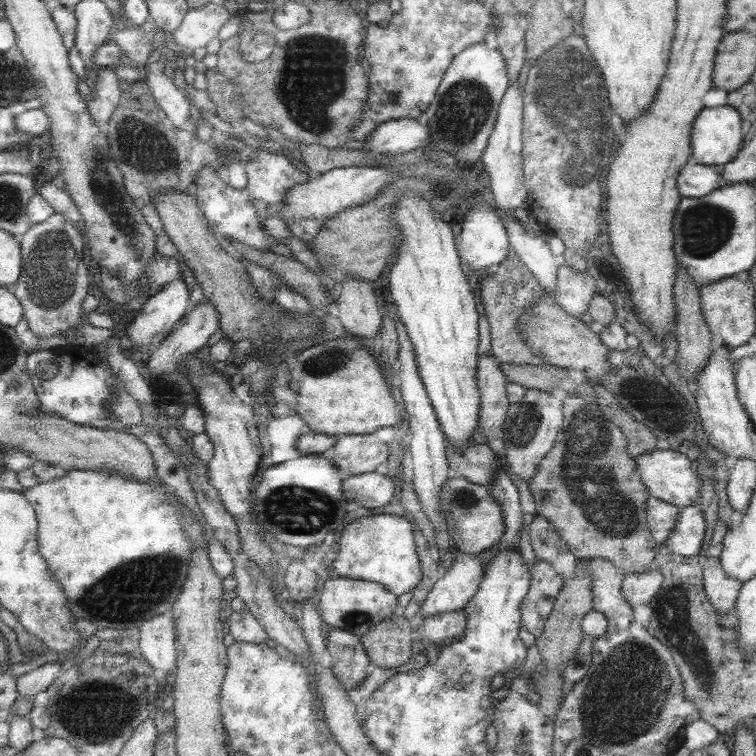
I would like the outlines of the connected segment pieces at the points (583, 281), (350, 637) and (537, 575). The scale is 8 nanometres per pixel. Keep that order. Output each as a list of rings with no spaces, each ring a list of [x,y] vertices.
[[[560,261],[554,299],[564,312],[580,319],[588,312],[590,302],[597,294],[596,281],[592,275],[576,273]]]
[[[327,627],[326,644],[331,656],[330,667],[346,692],[359,689],[367,677],[368,655],[358,636],[334,627]]]
[[[537,560],[536,567],[529,568],[531,583],[525,599],[521,602],[521,626],[530,634],[540,636],[546,619],[553,609],[555,598],[561,591],[563,578],[548,562]]]

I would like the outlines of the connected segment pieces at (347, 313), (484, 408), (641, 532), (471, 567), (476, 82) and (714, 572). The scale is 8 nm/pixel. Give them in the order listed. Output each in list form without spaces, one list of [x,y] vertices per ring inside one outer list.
[[[346,279],[338,285],[336,296],[332,306],[328,308],[329,312],[334,313],[340,321],[342,328],[348,332],[348,336],[354,338],[375,338],[380,329],[382,329],[382,306],[376,301],[376,294],[370,283],[356,281],[356,279]]]
[[[493,354],[479,357],[475,379],[480,393],[477,430],[484,434],[485,443],[502,458],[505,455],[503,426],[510,403],[505,374]]]
[[[568,394],[561,395],[561,398],[564,424],[558,431],[554,446],[540,461],[536,474],[528,482],[537,516],[549,519],[575,558],[608,560],[626,575],[646,572],[652,568],[660,546],[653,540],[646,520],[649,494],[637,473],[635,459],[627,451],[625,436],[593,402]]]
[[[476,554],[458,555],[429,590],[420,607],[418,619],[422,622],[430,615],[463,610],[469,598],[477,592],[485,566]]]
[[[484,41],[466,47],[453,60],[424,112],[423,120],[430,128],[430,136],[423,152],[446,152],[457,160],[458,165],[470,168],[471,164],[481,159],[487,147],[501,98],[510,82],[502,53],[498,49],[488,49]]]
[[[719,557],[707,558],[703,565],[703,587],[708,600],[719,613],[725,613],[734,606],[742,583],[726,576]]]

